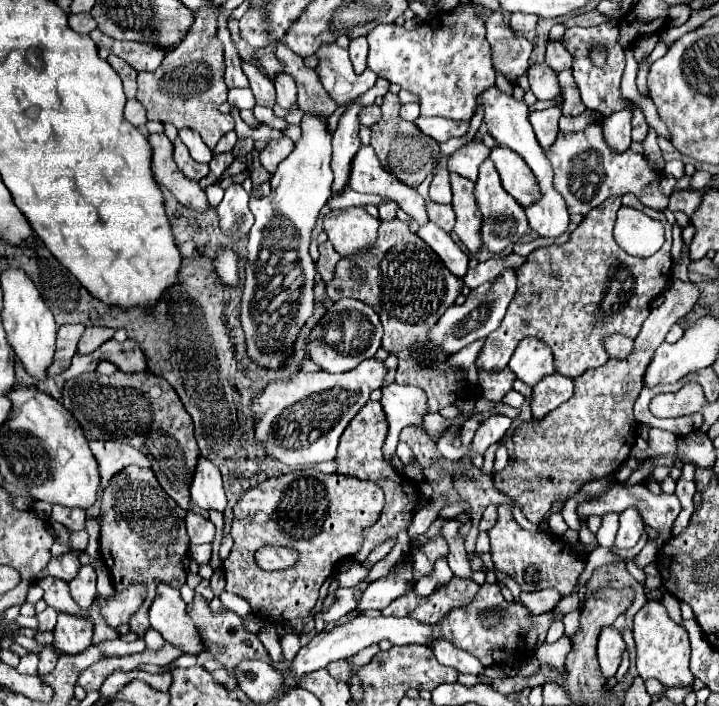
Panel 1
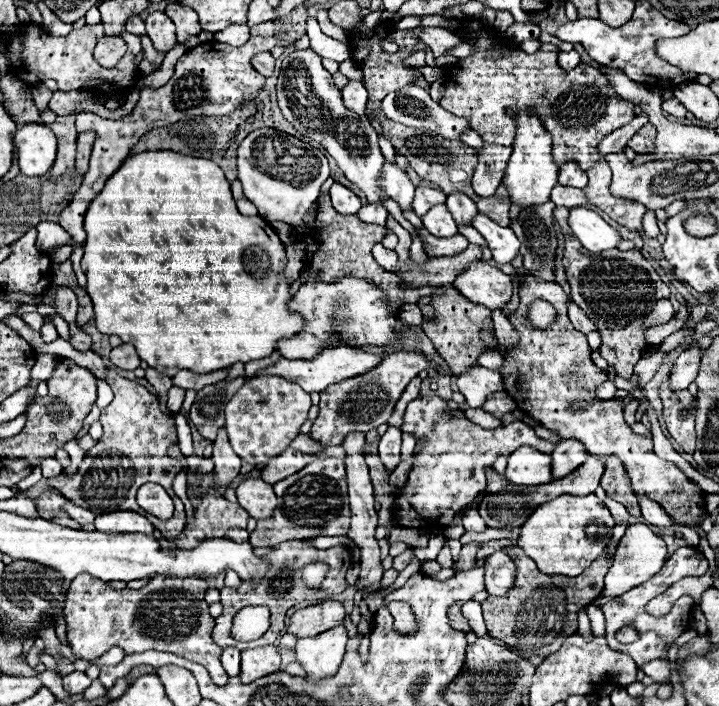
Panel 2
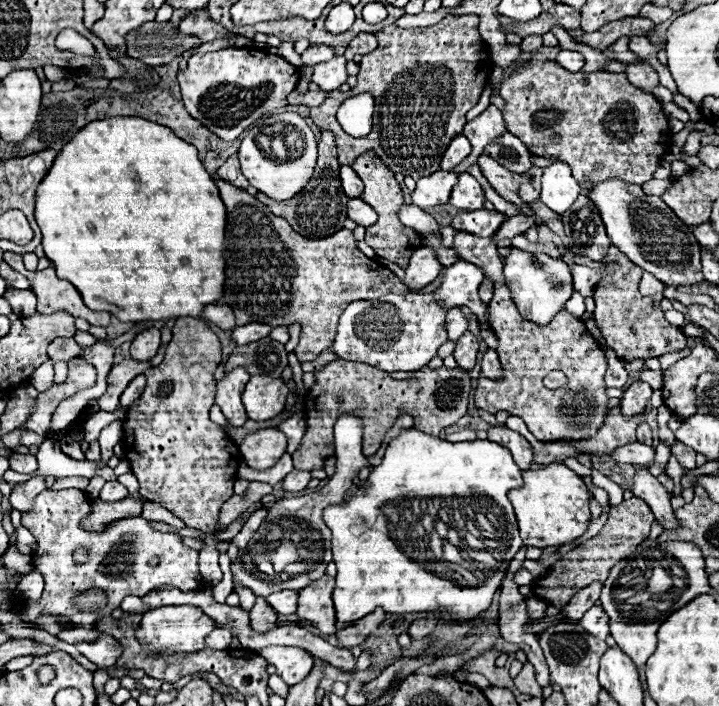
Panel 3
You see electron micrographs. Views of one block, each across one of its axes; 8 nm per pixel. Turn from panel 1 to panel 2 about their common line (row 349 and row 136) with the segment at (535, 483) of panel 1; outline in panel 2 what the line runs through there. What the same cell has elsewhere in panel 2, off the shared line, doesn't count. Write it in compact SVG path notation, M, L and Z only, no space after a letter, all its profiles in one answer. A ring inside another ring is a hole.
M644 124L638 130L638 134L634 134L634 138L628 142L628 146L634 148L638 154L646 154L654 150L654 140L656 140L656 128L652 124Z

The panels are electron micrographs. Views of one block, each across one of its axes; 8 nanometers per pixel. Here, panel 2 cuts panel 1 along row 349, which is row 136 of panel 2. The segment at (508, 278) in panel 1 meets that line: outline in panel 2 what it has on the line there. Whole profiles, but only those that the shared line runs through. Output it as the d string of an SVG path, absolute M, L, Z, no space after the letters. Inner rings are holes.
M410 84L406 88L402 88L402 90L386 94L386 98L382 100L380 110L392 122L412 126L412 128L428 128L430 132L434 132L434 134L438 134L438 136L442 136L446 140L460 140L462 134L466 130L470 130L470 122L466 122L466 118L458 118L458 116L450 114L448 110L442 110L442 106L430 98L428 90L424 90L424 88L416 86L416 84Z

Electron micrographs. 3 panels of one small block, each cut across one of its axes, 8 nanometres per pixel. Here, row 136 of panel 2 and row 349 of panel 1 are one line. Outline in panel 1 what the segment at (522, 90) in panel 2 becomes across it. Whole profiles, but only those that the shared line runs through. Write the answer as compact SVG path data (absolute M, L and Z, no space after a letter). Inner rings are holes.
M634 194L614 196L590 210L566 244L534 250L526 264L518 268L518 292L512 298L502 324L486 338L486 344L476 358L476 366L486 370L504 368L518 342L526 336L534 336L552 348L556 372L578 378L586 370L598 368L608 360L608 354L602 348L604 336L618 332L636 338L650 314L650 302L662 294L672 280L672 226L666 220L666 242L654 256L630 256L612 236L616 212L622 206L642 210L652 218L666 218L662 212L650 210L638 202Z

